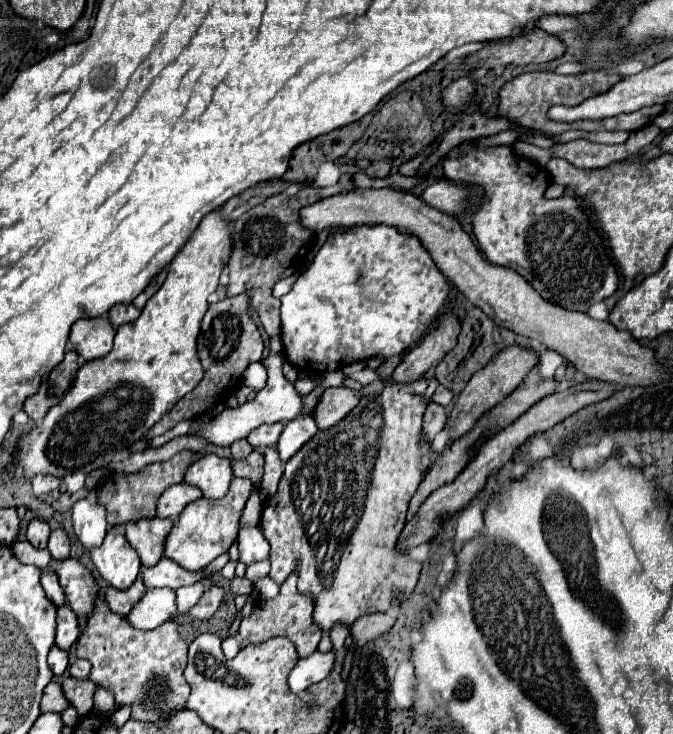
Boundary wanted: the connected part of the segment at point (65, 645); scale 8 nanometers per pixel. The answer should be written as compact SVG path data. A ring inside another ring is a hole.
M65 604L57 610L57 638L55 644L61 650L69 650L71 644L79 638L79 624L77 624L77 616L75 612Z

